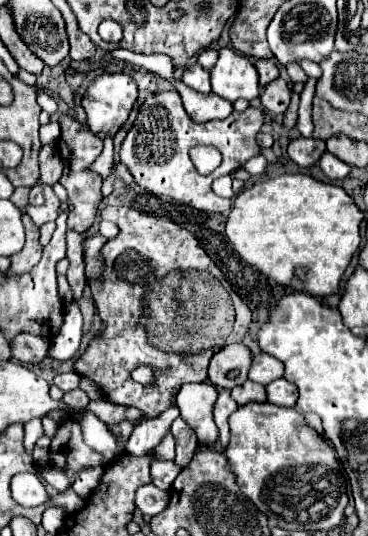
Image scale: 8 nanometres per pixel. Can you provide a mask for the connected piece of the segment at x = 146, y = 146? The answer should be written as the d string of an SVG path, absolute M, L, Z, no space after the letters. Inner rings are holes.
M163 92L149 96L133 128L127 132L127 138L121 144L121 162L129 168L135 182L155 196L171 198L173 202L187 204L203 212L227 212L231 200L223 200L211 190L211 182L219 176L239 170L249 158L257 156L261 150L255 144L255 134L263 126L263 110L247 108L245 112L231 112L225 120L215 120L207 124L197 124L189 118L183 108L183 100L177 92ZM197 144L215 146L223 162L209 176L201 176L189 158L189 148Z

